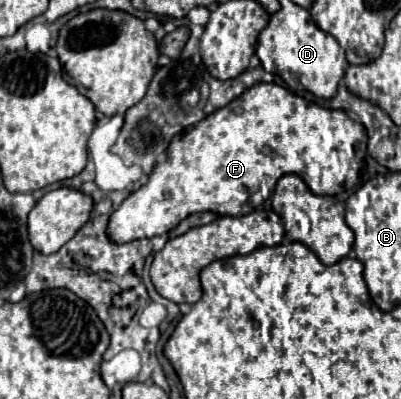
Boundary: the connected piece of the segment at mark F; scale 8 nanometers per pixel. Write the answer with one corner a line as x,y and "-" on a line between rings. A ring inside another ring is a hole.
257,83
253,87
249,87
245,93
241,93
241,97
233,99
229,105
217,109
215,113
211,113
209,117
205,117
203,121
199,121
197,125
181,131
179,135
173,137
169,149
167,149
167,161
165,163
159,163
155,165
149,181
145,185
139,187
139,191
133,191
121,205
119,209
113,211
111,215
111,221
109,221
109,227
107,227
107,233
109,237
115,241
115,243
129,243
129,241
135,241
135,239
151,239
155,235
167,235
169,231
173,231
185,217
189,217
191,213
203,213
203,211
213,211
213,213
219,213
219,215
231,215
231,217
239,217
239,215
247,215
251,213
255,207
259,207
263,201
267,201
275,189
275,183
279,181
281,175
287,175
287,173
297,173
299,177
305,179
307,187
315,193
315,195
329,195
334,196
337,193
341,193
345,189
350,190
354,188
360,181
362,171
365,167
365,127
359,123
359,121
353,121
345,111
341,109
325,109
325,107
319,107
317,103
309,103
307,99
291,93
289,89
277,85
277,83
-
353,175
353,186
345,186
347,176

